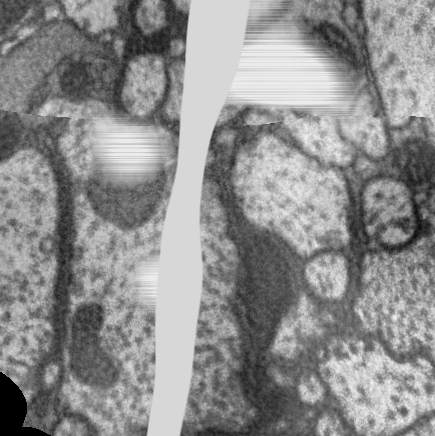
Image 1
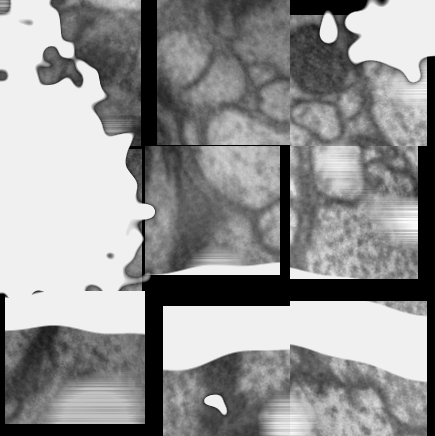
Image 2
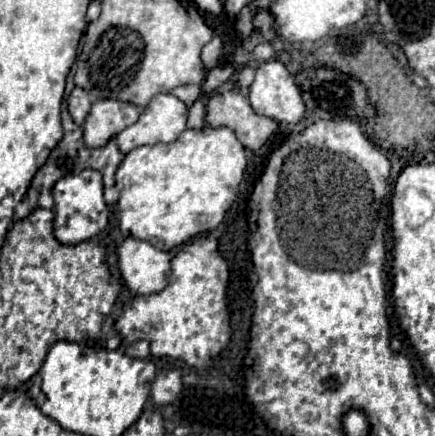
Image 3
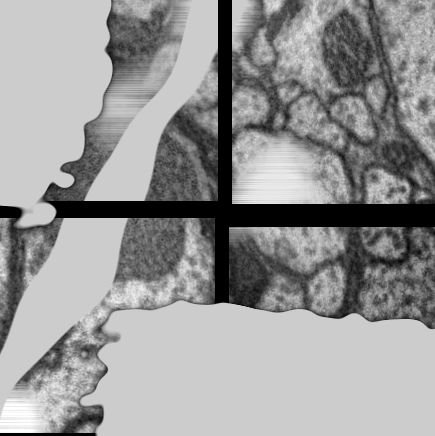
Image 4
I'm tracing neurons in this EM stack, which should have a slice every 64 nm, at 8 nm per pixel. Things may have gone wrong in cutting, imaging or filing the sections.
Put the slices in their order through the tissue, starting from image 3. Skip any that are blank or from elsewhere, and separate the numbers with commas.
3, 4, 2, 1

